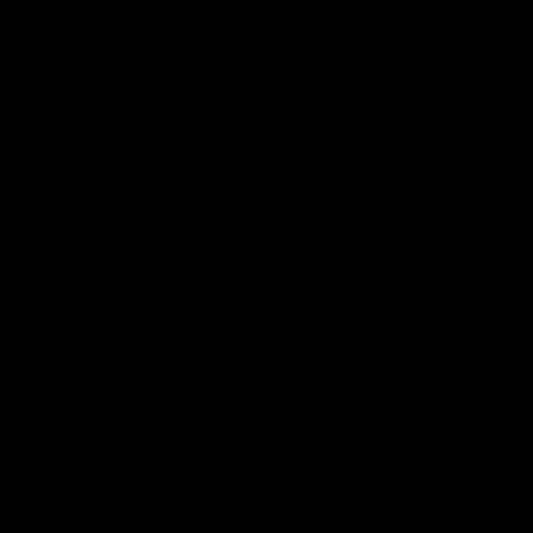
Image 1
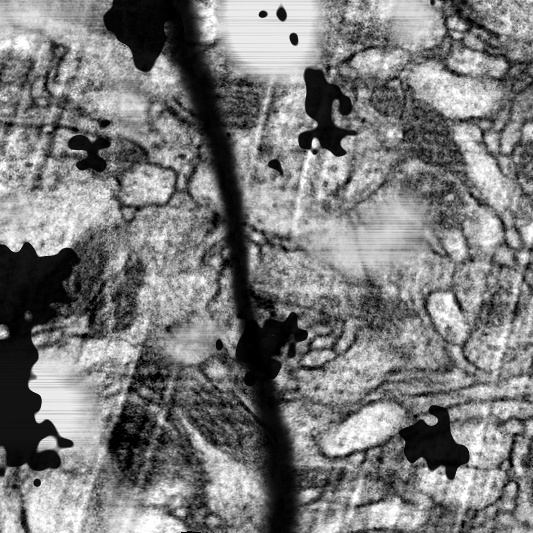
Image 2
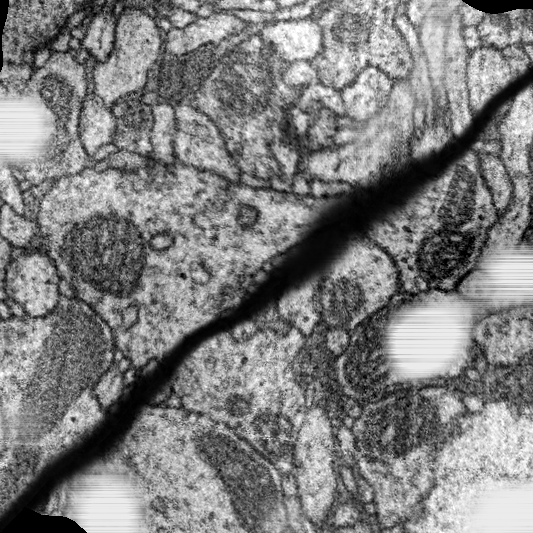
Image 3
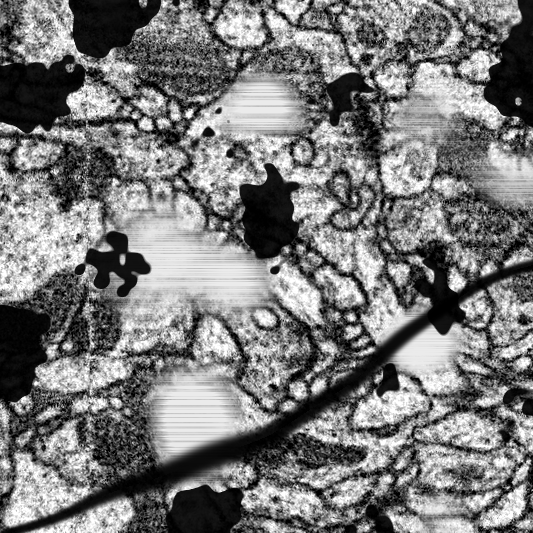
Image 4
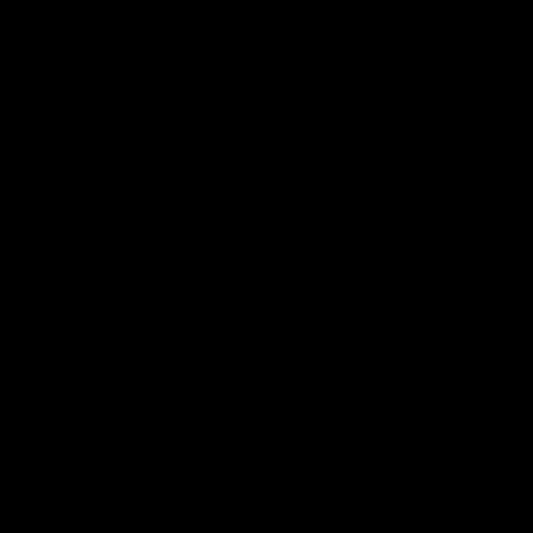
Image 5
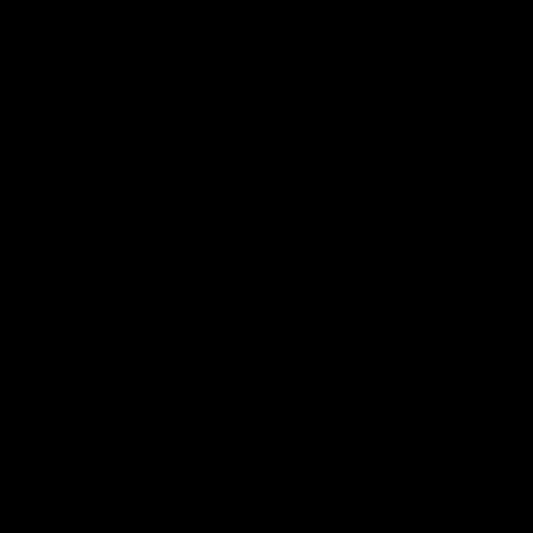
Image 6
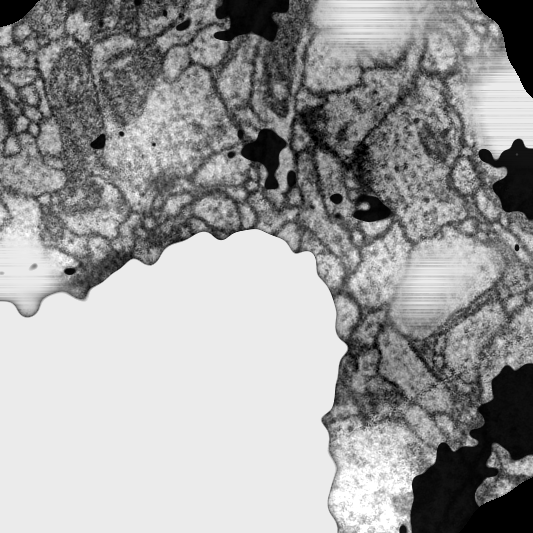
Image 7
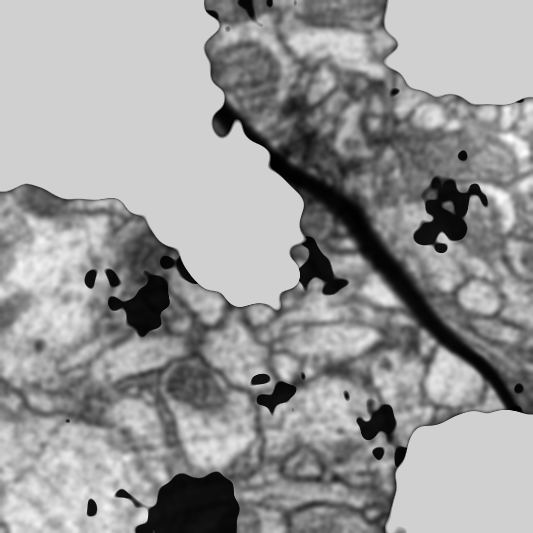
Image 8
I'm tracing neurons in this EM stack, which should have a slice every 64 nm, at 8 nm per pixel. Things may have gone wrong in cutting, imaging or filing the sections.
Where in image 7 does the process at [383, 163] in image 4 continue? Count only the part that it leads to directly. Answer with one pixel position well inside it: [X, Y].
[88, 206]

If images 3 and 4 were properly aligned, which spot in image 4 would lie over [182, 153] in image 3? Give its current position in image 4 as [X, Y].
[391, 160]

